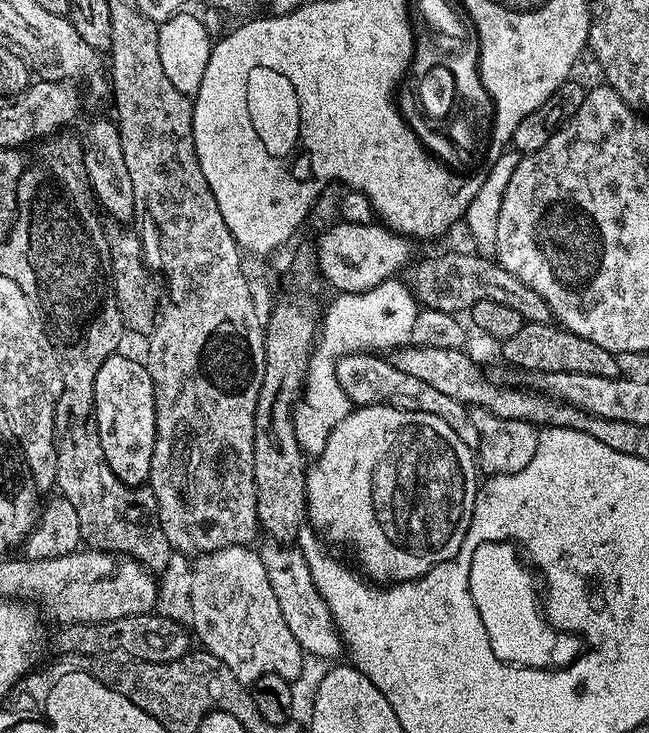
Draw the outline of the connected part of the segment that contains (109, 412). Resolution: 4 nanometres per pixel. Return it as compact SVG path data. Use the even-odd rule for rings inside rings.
M114 354L98 366L98 374L94 378L94 402L96 403L96 425L98 438L102 442L102 454L123 484L140 486L150 474L150 458L154 458L154 442L156 441L156 399L154 386L147 367L128 356Z

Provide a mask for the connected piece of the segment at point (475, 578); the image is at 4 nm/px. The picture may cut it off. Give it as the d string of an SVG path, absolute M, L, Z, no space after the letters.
M496 537L493 542L478 542L470 553L467 570L470 599L476 604L486 636L495 642L498 662L514 668L528 667L529 664L558 664L571 659L582 641L571 632L558 631L549 622L542 607L537 577L513 541Z

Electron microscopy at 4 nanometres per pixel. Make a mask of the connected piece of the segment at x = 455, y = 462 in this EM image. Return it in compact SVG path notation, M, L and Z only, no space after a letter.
M365 404L363 406L353 407L352 411L348 413L348 416L344 418L330 434L330 438L322 450L322 454L315 457L313 464L316 465L314 465L313 468L311 465L311 467L307 469L307 519L310 521L311 527L319 530L321 533L324 531L325 534L323 533L323 535L327 537L329 541L332 539L336 544L349 544L349 546L356 551L357 561L355 560L355 563L359 565L373 581L411 582L425 576L430 570L434 570L434 566L447 564L455 561L457 557L459 557L462 542L468 537L470 518L476 505L476 489L478 487L478 479L476 480L476 476L478 477L478 464L474 459L473 449L468 448L466 442L462 442L462 438L458 438L458 434L454 434L454 430L450 430L450 426L446 426L446 422L442 422L442 418L438 418L434 414L426 414L425 412L402 410L389 404Z

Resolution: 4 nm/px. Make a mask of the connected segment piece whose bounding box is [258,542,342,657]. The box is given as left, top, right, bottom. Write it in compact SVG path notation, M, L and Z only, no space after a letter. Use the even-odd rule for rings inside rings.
M279 542L267 543L259 545L258 551L266 566L270 584L274 586L278 604L282 606L286 626L290 626L290 632L294 634L294 638L298 638L309 657L338 655L342 652L342 637L330 614L330 606L326 606L322 594L318 594L314 586L314 578L310 578L310 566L306 558L300 553L299 547L285 546Z

